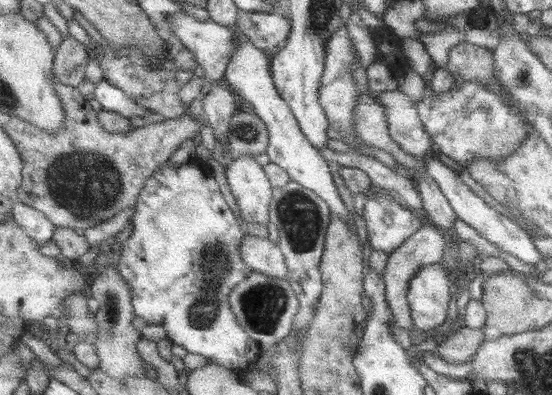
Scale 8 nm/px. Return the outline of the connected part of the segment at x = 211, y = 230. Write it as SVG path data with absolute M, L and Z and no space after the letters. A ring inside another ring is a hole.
M199 158L189 161L184 166L179 166L179 168L168 163L161 172L157 172L146 184L131 220L134 223L134 231L130 238L123 244L119 271L121 271L121 275L123 275L133 287L133 304L135 305L136 313L140 315L141 318L144 318L148 324L159 324L159 326L163 326L166 329L167 336L169 336L173 342L183 346L188 352L208 356L212 358L213 363L226 366L238 374L242 371L250 370L252 364L256 364L255 360L258 360L258 358L262 356L263 348L260 346L258 340L254 339L249 332L245 330L245 327L239 323L238 316L233 310L232 302L229 302L229 298L232 298L231 294L233 294L233 291L236 290L241 283L245 283L245 280L249 279L249 276L253 275L256 271L243 260L244 252L242 251L242 244L244 244L247 235L245 227L240 220L237 219L235 212L231 210L229 202L225 200L225 196L223 196L219 184L217 180L215 180L215 174L213 174L211 166L207 164L207 161L199 160Z

